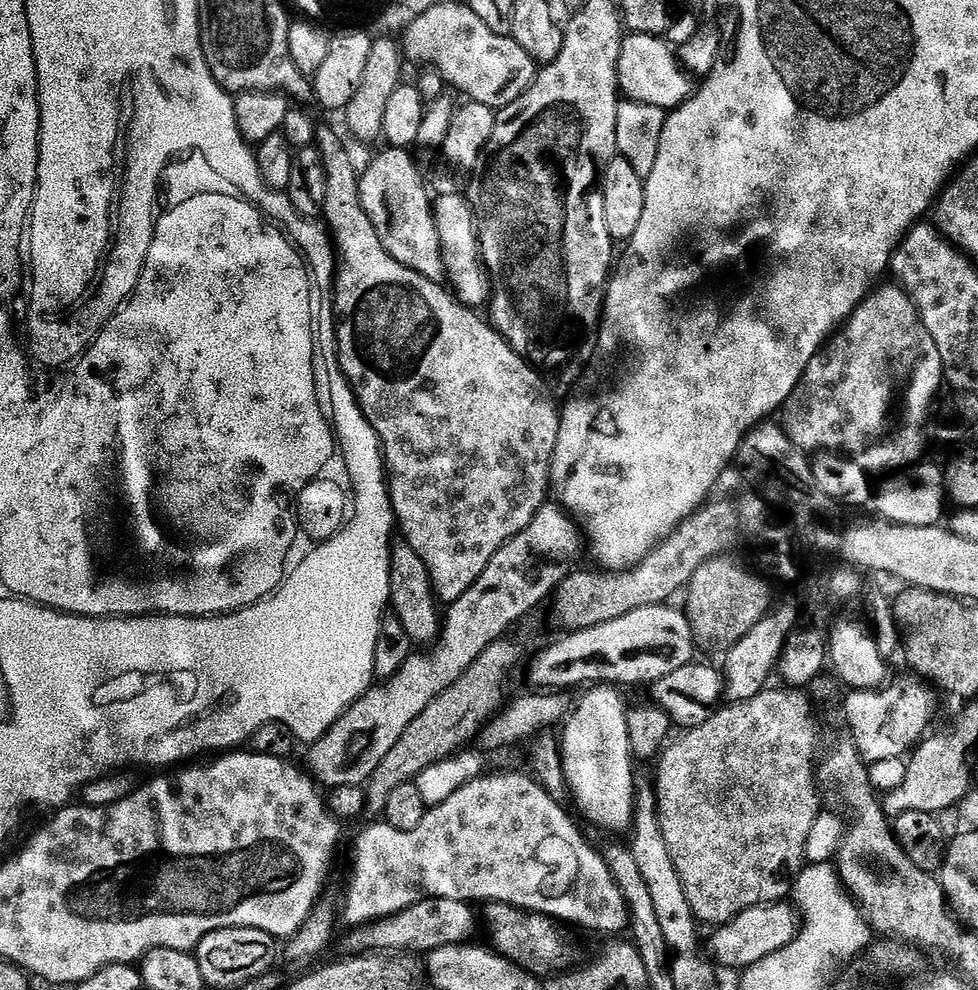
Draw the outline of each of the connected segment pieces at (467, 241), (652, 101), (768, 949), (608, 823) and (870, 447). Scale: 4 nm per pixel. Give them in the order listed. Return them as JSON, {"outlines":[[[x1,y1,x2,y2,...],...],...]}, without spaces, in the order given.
{"outlines":[[[437,195,434,211,444,255,444,270,447,279,452,279,454,295,461,304,467,304,473,310,483,309,490,300,490,281,488,273,484,271,484,261,480,259,480,240,476,236,476,221,472,219,472,207,463,195]],[[633,32,625,35,624,39,620,41,620,53,618,54,618,62,616,63,616,82,619,91,627,99,671,110,684,103,692,95,694,91,693,77,685,72,683,66,680,65,673,45,671,48,666,41,667,39,659,36,651,36,650,34,642,34,641,32]],[[788,902,750,906,750,910,742,910,742,914,738,914,733,920,719,925,709,940,707,937,706,948,711,959,721,969,743,970,754,966,754,962,762,962,762,958,770,958,770,954,778,954,778,950,788,946,800,933,800,922,797,909]],[[592,686,571,709,563,725,562,751,564,773,571,799,576,799,580,812,604,832,627,833,632,827,638,781,632,777,634,757,630,734,626,730,628,708,616,686]],[[892,282,879,288,864,297,839,331,814,354,798,386,783,406,782,427,790,442,802,452,842,452,858,462,864,472,896,474,923,457,920,455,924,452,924,436,926,440,926,429,934,412,932,403,946,381,942,354,938,354,934,338,930,338,926,326,920,321,920,314,907,292]]]}

